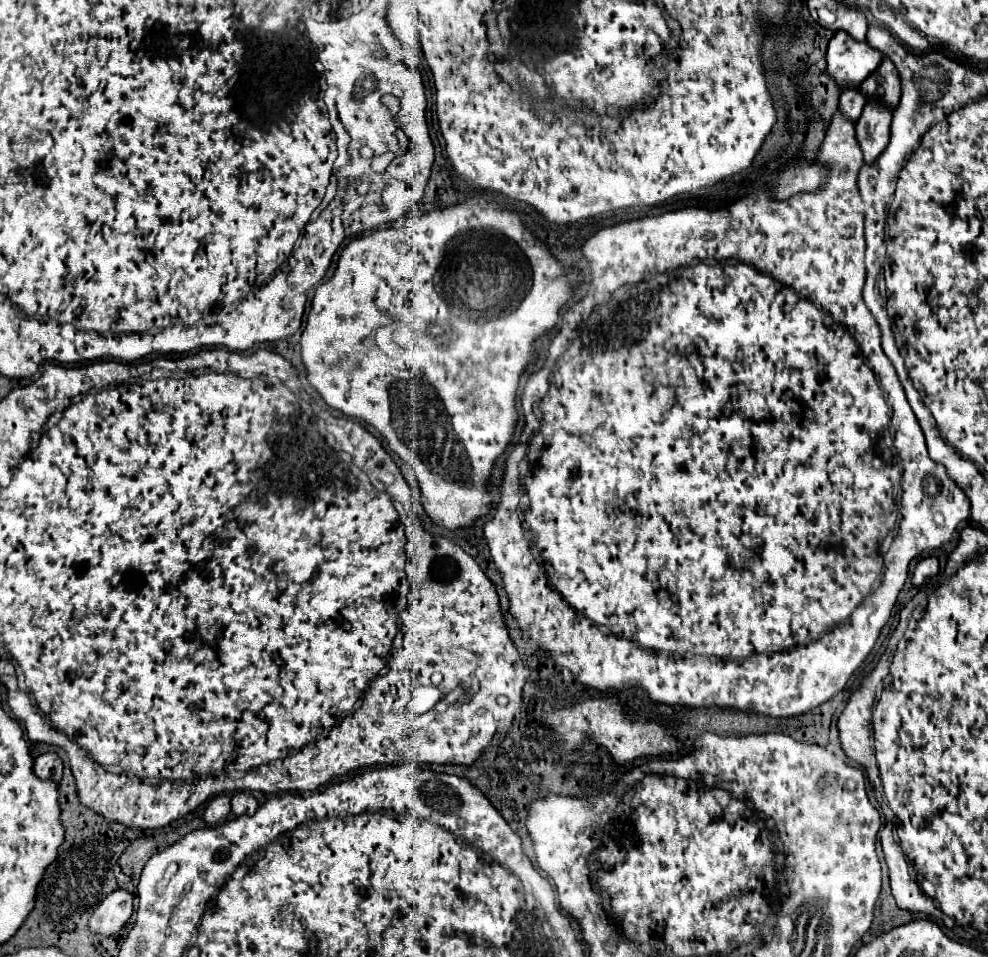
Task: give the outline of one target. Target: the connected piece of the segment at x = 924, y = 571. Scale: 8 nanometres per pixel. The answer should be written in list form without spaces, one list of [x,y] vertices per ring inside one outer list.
[[[935,556],[923,558],[923,560],[917,564],[911,582],[913,582],[913,586],[921,586],[921,584],[925,584],[927,580],[931,580],[933,576],[937,576],[937,572],[939,572],[939,562],[937,562],[937,558],[935,558]]]

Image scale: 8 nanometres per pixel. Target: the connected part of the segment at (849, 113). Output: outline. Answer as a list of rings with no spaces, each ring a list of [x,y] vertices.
[[[843,90],[839,98],[839,110],[845,118],[851,118],[851,122],[857,122],[861,112],[865,108],[865,98],[859,90]]]

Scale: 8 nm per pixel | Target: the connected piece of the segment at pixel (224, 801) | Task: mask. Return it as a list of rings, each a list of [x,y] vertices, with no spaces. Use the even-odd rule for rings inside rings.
[[[223,794],[223,796],[213,798],[213,800],[207,804],[205,814],[203,814],[203,820],[205,820],[207,826],[221,824],[223,820],[229,818],[229,814],[231,814],[231,802],[229,802],[229,800],[231,800],[231,798]]]

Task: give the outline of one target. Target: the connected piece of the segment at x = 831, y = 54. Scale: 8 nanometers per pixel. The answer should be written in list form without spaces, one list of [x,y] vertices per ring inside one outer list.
[[[837,32],[827,48],[827,74],[839,88],[857,88],[871,72],[875,72],[881,60],[883,54],[873,50],[867,42],[857,42],[851,36],[847,36],[847,32]]]

